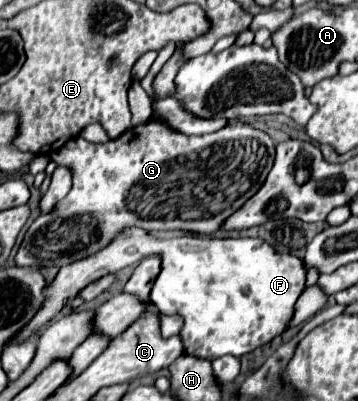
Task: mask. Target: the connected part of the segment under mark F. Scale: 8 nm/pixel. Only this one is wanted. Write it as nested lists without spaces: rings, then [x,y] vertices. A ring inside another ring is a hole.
[[[125,228],[125,232],[119,232],[101,252],[59,270],[57,278],[45,290],[47,300],[43,308],[29,326],[19,332],[17,340],[29,338],[33,330],[39,330],[55,318],[81,288],[139,263],[146,252],[159,252],[163,258],[163,268],[151,290],[153,304],[163,314],[181,314],[185,318],[181,330],[183,348],[187,354],[205,360],[215,360],[225,354],[243,356],[283,334],[305,286],[307,272],[303,262],[293,254],[275,252],[261,238],[163,238],[141,228]]]

